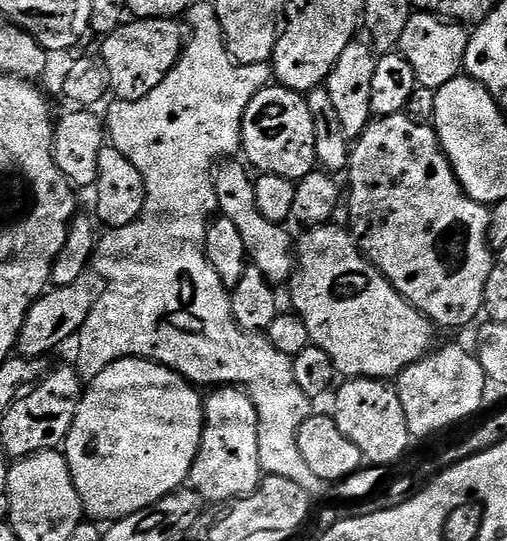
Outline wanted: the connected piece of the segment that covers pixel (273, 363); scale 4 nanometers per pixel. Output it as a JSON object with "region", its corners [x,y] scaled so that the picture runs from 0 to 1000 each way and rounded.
{"region":[[[430,55],[393,59],[379,74],[375,68],[367,76],[363,92],[353,102],[353,113],[341,122],[341,129],[333,129],[333,137],[318,152],[318,159],[294,166],[294,174],[286,174],[286,181],[276,185],[235,185],[213,203],[211,222],[207,214],[207,237],[215,246],[217,264],[239,285],[247,285],[247,292],[254,292],[254,299],[262,299],[262,307],[270,307],[270,314],[278,314],[282,335],[290,340],[290,368],[270,407],[254,410],[254,418],[205,427],[205,436],[201,431],[199,442],[193,445],[183,495],[185,501],[207,514],[207,523],[199,551],[191,551],[191,566],[183,566],[183,580],[176,580],[176,588],[168,588],[168,603],[156,612],[152,623],[152,634],[156,634],[152,686],[166,704],[176,706],[183,699],[191,699],[191,691],[199,691],[199,684],[207,684],[227,665],[272,662],[278,665],[302,665],[310,673],[323,673],[327,680],[341,680],[355,695],[363,695],[367,702],[375,702],[387,713],[402,713],[400,710],[408,710],[406,713],[477,713],[495,732],[499,750],[507,750],[507,765],[511,767],[507,832],[511,834],[511,852],[521,874],[531,880],[570,884],[578,891],[600,898],[613,898],[613,895],[623,893],[623,884],[609,861],[602,858],[602,847],[594,843],[594,832],[586,824],[586,802],[594,780],[602,780],[607,769],[615,767],[615,734],[606,732],[602,721],[594,721],[594,713],[586,713],[586,699],[578,699],[576,660],[554,654],[554,647],[546,647],[527,630],[525,619],[487,614],[475,603],[467,603],[456,571],[456,542],[436,521],[436,514],[428,514],[428,499],[420,499],[404,462],[412,403],[426,397],[432,383],[428,359],[424,357],[420,312],[426,309],[428,299],[462,290],[473,279],[479,264],[479,213],[483,203],[491,196],[491,189],[499,189],[503,176],[519,163],[529,161],[536,148],[538,135],[533,116],[471,118],[458,107],[456,94],[448,91],[448,78],[442,74],[438,59]]]}

